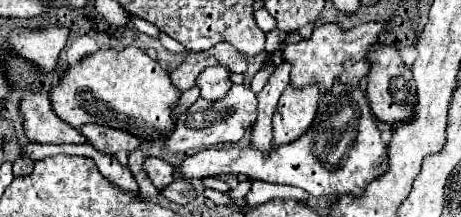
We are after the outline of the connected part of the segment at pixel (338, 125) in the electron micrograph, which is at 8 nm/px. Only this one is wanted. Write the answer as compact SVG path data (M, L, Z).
M333 84L331 92L325 92L321 96L315 124L291 144L273 148L265 154L259 154L257 148L251 146L243 150L237 146L207 148L189 156L181 164L181 174L185 180L223 174L245 174L249 176L249 180L299 186L311 196L337 198L343 194L361 196L363 188L367 188L367 184L371 184L371 180L375 180L375 176L383 172L387 172L387 146L381 140L381 130L377 128L375 118L369 110L365 92L359 86L343 88L343 84Z

